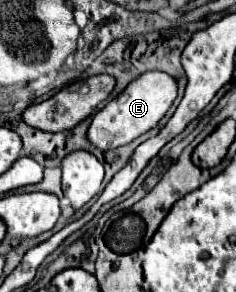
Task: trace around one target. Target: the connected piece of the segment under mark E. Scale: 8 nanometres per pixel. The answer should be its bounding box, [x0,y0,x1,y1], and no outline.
[88,71,178,151]

